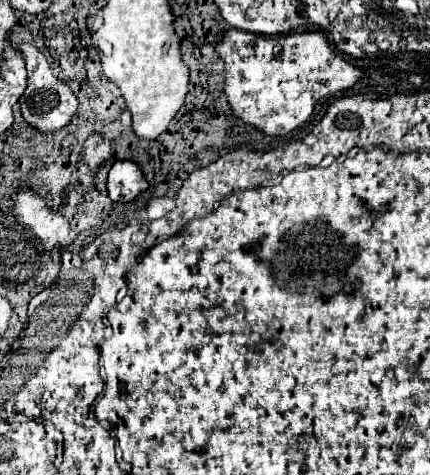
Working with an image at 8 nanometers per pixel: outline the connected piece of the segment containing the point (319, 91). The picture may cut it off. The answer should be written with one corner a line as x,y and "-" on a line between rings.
228,30
216,48
220,48
220,54
224,56
224,64
226,64
226,72
228,72
224,92
228,96
228,102
230,102
234,114
238,114
238,118
242,122
256,126
258,130
262,130
268,136
284,136
284,134
292,132
294,128
302,126
308,120
308,116
312,114
312,110
320,98
352,88
362,76
362,70
348,64
326,42
322,32
302,32
302,34
294,32
288,36
272,36
272,44
270,44
270,38
265,35
242,30

